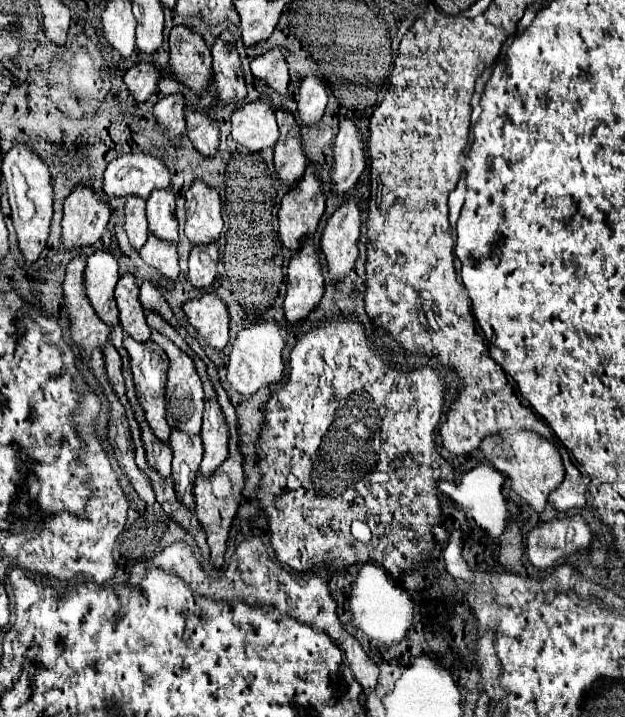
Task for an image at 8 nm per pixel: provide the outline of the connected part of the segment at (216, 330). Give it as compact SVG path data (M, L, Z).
M212 292L188 300L182 310L186 312L190 324L210 342L212 348L222 350L228 344L228 306L218 294Z

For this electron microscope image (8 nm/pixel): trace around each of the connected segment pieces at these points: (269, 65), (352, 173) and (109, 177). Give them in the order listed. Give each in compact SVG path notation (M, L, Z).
M272 48L272 50L252 58L250 68L256 78L266 82L268 88L272 88L284 96L288 94L290 76L288 76L288 62L286 62L282 48Z
M342 118L334 142L334 166L332 166L332 180L336 184L336 192L340 194L350 192L364 168L366 156L360 130L350 118Z
M132 152L112 160L104 172L104 192L114 196L142 196L148 198L152 190L170 188L170 170L164 160Z

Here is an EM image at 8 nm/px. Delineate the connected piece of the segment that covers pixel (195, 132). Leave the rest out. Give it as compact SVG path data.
M186 108L186 128L188 138L192 140L194 148L204 156L214 156L220 142L220 128L214 118L210 118L208 112L202 112L198 108Z

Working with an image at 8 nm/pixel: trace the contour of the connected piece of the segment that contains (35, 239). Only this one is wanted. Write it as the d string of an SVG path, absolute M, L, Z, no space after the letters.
M14 144L12 150L2 160L2 178L8 188L8 198L12 206L12 222L18 234L18 244L28 262L36 262L46 246L48 228L52 220L52 174L42 158L26 144Z

